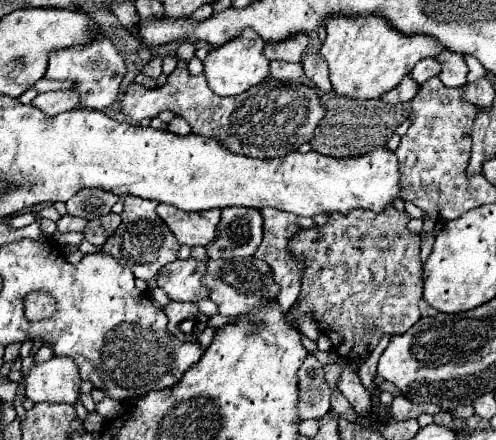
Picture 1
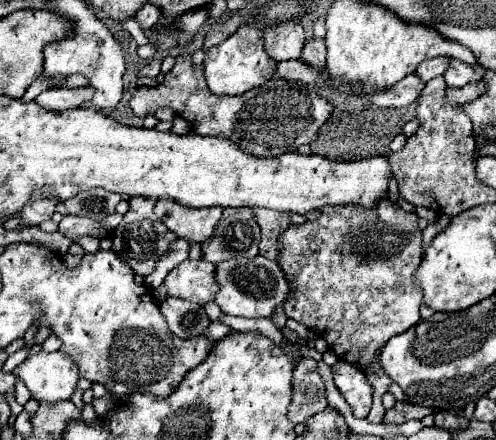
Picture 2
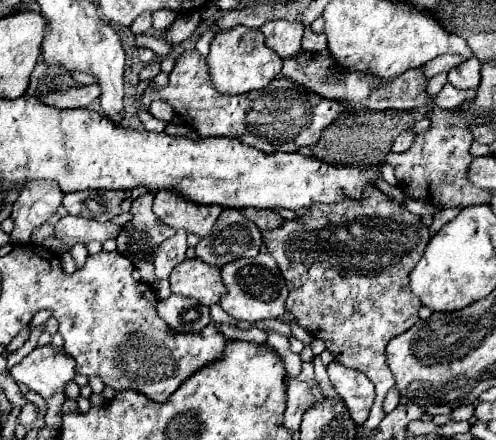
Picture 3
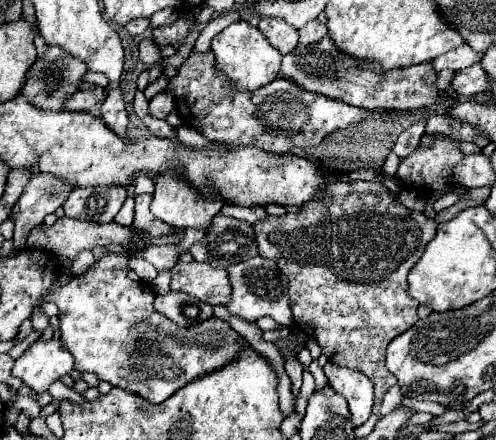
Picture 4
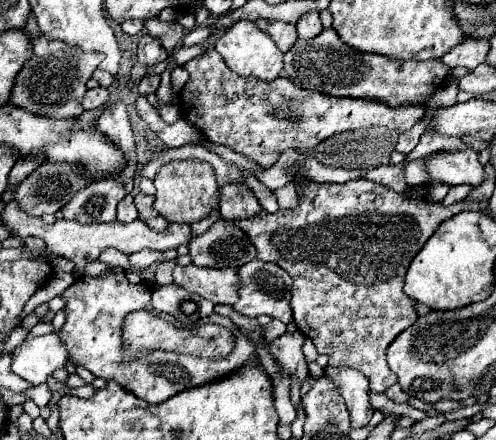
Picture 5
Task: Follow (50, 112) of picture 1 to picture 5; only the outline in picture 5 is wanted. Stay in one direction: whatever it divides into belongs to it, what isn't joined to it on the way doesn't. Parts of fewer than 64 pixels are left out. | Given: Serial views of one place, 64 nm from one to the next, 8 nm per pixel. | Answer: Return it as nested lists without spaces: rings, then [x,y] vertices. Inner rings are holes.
[[[96,86],[92,90],[88,90],[82,98],[82,108],[84,110],[96,110],[100,106],[104,106],[108,102],[108,90],[102,86]]]

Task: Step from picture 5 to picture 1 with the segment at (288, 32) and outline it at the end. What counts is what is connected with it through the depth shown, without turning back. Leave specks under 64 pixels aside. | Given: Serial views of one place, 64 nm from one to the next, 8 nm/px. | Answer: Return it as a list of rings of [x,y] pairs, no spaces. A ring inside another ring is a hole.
[[[292,36],[292,40],[284,40],[280,44],[266,44],[264,56],[268,60],[282,60],[282,62],[302,62],[308,48],[308,36]]]

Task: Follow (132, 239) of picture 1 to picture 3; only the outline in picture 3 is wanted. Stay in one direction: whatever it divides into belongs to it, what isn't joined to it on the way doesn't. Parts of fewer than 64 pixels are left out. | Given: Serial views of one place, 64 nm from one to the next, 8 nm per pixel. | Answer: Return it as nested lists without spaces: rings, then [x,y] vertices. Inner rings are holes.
[[[146,192],[132,200],[132,220],[122,226],[118,234],[118,252],[126,256],[132,264],[152,262],[152,252],[166,240],[174,236],[174,228],[164,226],[152,212],[154,194]]]

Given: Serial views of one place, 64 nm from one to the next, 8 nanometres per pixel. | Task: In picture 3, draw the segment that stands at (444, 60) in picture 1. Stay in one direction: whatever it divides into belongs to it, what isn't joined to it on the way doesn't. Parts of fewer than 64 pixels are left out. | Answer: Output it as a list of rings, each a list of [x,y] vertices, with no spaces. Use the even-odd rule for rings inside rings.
[[[476,58],[462,62],[458,68],[452,68],[448,72],[448,82],[460,90],[476,90],[480,84],[480,62]]]

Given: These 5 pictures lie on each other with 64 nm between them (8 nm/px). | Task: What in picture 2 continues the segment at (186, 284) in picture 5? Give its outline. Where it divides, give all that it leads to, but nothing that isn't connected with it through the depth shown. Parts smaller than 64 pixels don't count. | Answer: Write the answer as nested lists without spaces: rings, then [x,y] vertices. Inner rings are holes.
[[[184,260],[168,272],[162,284],[168,290],[168,296],[196,304],[206,304],[214,300],[218,292],[214,280],[214,264],[206,260]]]

